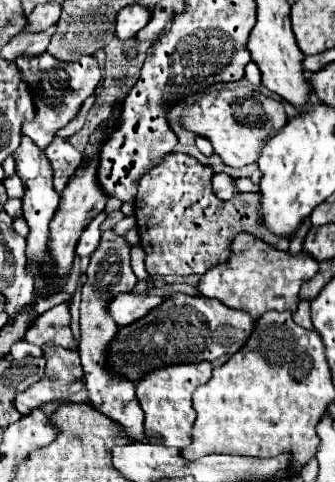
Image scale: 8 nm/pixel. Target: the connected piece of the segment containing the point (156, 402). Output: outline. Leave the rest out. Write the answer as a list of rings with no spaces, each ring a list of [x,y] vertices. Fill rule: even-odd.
[[[197,362],[191,366],[169,366],[167,370],[155,370],[137,384],[137,400],[145,412],[145,438],[149,444],[173,446],[179,450],[191,444],[191,426],[195,420],[191,396],[209,378],[211,364]]]

